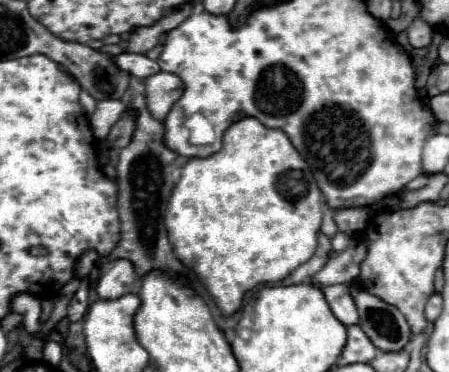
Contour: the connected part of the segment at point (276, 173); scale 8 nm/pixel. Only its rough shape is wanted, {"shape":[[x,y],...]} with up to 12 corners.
{"shape":[[244,116],[164,224],[224,316],[312,258],[322,192]]}

